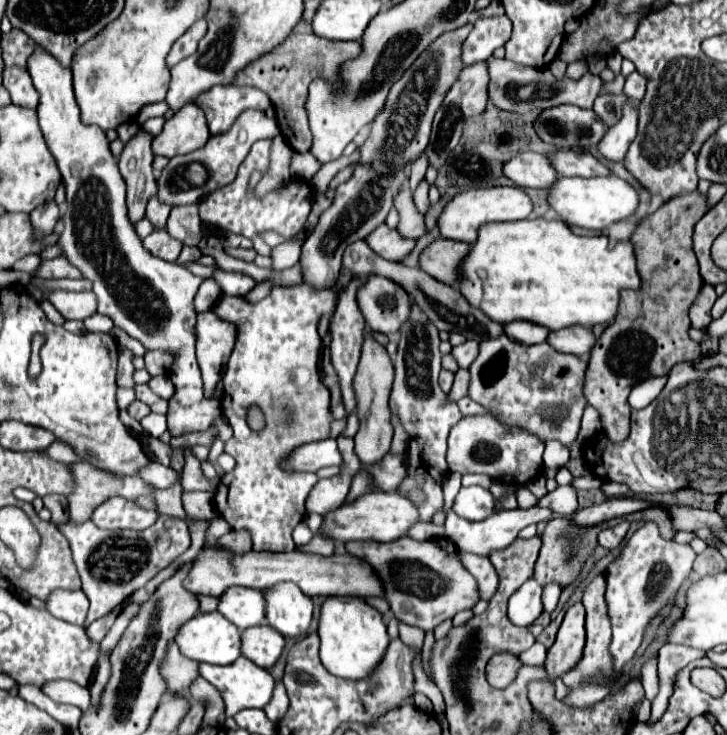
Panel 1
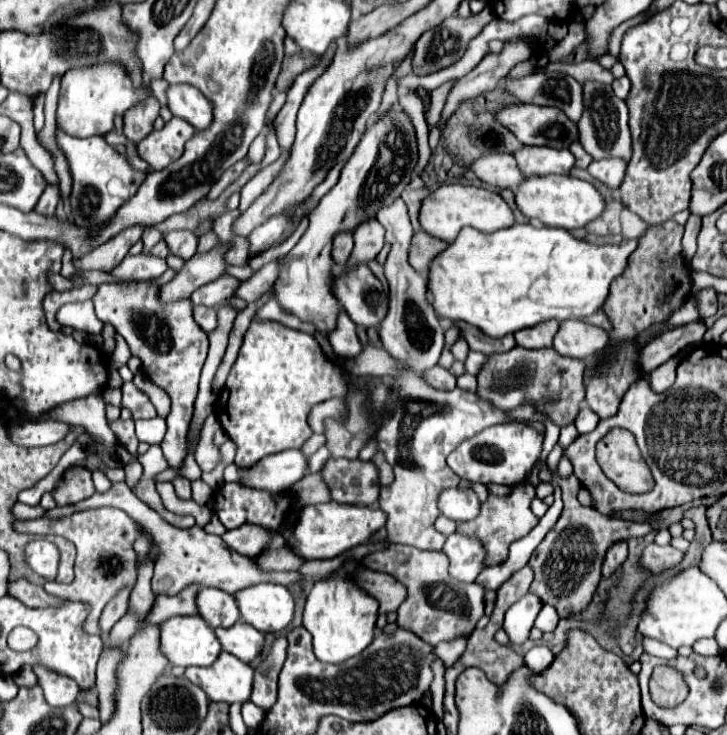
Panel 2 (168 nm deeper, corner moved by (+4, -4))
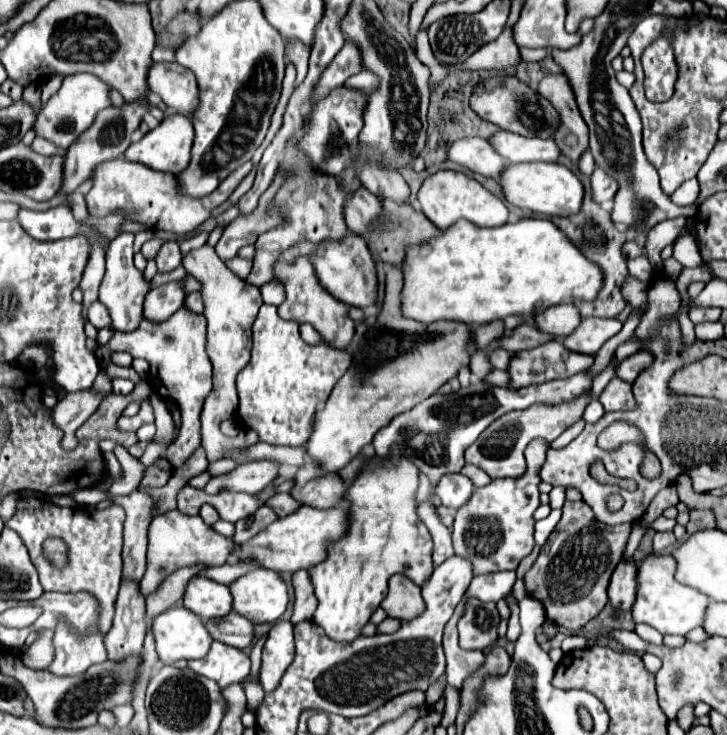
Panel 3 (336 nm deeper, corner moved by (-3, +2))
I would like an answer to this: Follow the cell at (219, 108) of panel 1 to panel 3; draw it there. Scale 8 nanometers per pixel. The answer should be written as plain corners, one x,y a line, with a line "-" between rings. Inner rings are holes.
153,63
151,65
151,77
147,77
151,83
151,91
159,95
167,107
173,107
177,113
191,115
199,107
199,87
195,81
195,75
187,71
187,67
175,65
175,63

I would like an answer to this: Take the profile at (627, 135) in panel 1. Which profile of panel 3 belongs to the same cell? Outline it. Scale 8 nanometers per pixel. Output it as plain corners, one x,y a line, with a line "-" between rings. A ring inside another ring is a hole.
595,167
593,175
591,175
591,187
593,187
593,199
597,203
603,203
603,201
615,197
619,183
611,175
607,175
601,167

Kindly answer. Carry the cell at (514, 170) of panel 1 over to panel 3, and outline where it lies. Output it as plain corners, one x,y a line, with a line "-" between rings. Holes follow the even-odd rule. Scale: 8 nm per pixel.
479,137
455,141
455,145
449,147
449,161
455,161
473,173
481,173
493,179
497,179
507,167
507,161
503,161
493,145
487,139

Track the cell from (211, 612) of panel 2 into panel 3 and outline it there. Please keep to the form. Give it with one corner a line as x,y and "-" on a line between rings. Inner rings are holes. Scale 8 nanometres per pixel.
193,577
185,589
183,607
191,609
203,621
221,619
233,611
233,597
227,585
205,577

